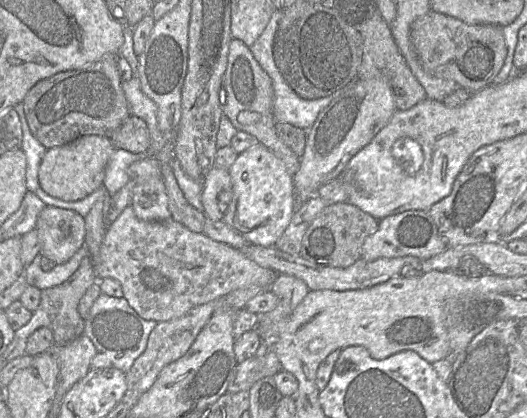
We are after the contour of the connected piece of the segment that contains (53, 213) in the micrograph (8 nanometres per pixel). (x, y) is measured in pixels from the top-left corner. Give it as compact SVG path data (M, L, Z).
M45 206L36 228L42 256L57 265L66 263L85 245L85 219L72 210Z

